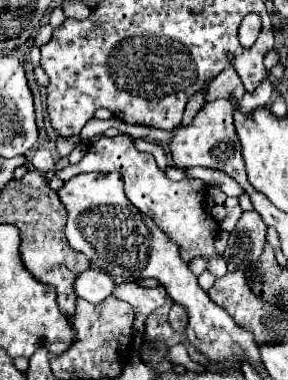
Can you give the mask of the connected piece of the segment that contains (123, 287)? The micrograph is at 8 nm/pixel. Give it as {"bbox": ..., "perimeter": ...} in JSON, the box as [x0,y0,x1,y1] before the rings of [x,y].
{"bbox":[112,280,164,352],"perimeter":[[[138,280],[134,282],[120,282],[116,284],[116,290],[112,292],[116,298],[128,302],[134,312],[136,312],[136,322],[134,322],[134,340],[132,340],[132,348],[134,352],[142,346],[142,336],[144,336],[144,322],[148,318],[150,312],[154,312],[158,306],[164,304],[164,288],[144,288],[138,284]]]}

